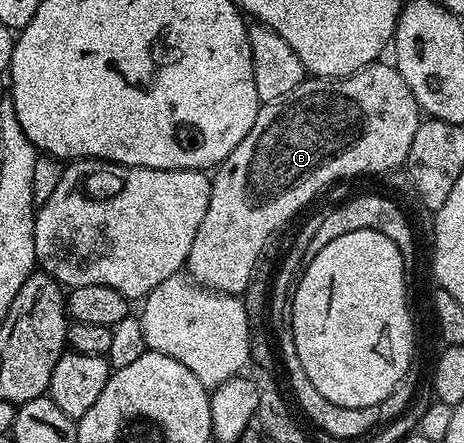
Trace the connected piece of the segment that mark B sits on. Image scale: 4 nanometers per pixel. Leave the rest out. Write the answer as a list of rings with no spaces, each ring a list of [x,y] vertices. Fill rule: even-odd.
[[[376,60],[371,65],[361,68],[357,72],[345,75],[344,78],[316,78],[308,77],[289,96],[285,96],[276,102],[268,102],[260,105],[257,112],[257,120],[253,120],[253,128],[233,152],[223,162],[220,162],[211,178],[211,195],[209,196],[209,208],[205,212],[205,220],[201,220],[201,228],[197,228],[197,236],[193,236],[193,248],[189,248],[189,256],[185,267],[186,273],[201,286],[208,290],[222,290],[225,294],[242,295],[243,289],[251,282],[255,274],[255,265],[267,246],[267,241],[274,236],[275,230],[279,230],[298,210],[303,210],[326,186],[334,184],[338,178],[355,178],[358,174],[383,174],[386,170],[395,170],[406,163],[409,156],[409,144],[413,144],[413,136],[417,132],[421,121],[421,111],[413,92],[409,92],[409,84],[401,80],[401,72],[396,70],[394,65],[383,63],[383,60]]]

